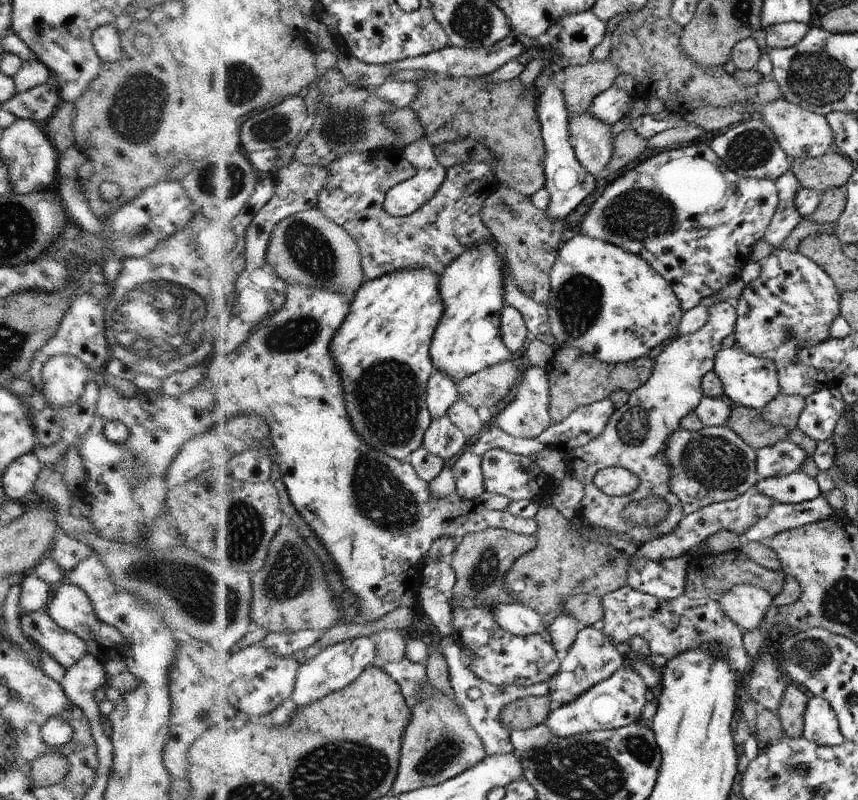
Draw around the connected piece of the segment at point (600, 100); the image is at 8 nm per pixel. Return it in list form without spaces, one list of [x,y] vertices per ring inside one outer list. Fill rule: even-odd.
[[[610,87],[592,101],[588,114],[596,116],[602,122],[613,125],[626,116],[630,103],[631,93],[622,90],[622,88]]]

